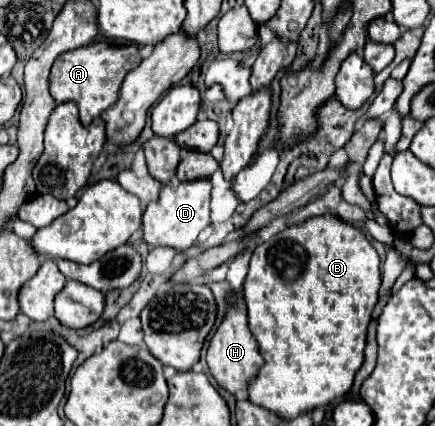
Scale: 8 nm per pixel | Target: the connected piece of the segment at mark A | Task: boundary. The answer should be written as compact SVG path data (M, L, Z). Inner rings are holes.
M108 40L90 42L84 48L68 50L56 58L50 72L50 94L60 102L74 102L80 110L80 122L88 126L104 110L116 104L120 96L120 86L124 76L142 62L138 46L134 44L114 44Z

